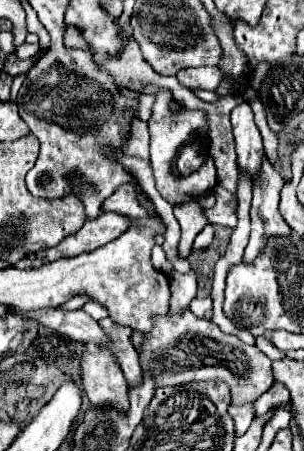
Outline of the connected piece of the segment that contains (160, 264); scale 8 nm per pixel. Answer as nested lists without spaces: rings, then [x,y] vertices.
[[[155,245],[152,250],[151,255],[152,263],[157,270],[160,270],[164,273],[168,273],[172,271],[172,266],[169,261],[166,259],[163,248],[159,245]]]

